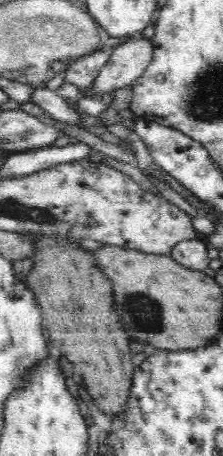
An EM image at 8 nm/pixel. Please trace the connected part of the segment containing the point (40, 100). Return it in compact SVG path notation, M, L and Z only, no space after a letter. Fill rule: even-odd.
M46 87L35 89L31 102L42 107L54 120L63 122L68 126L84 127L86 123L90 123L77 112L76 107L58 96L57 91L50 91Z

